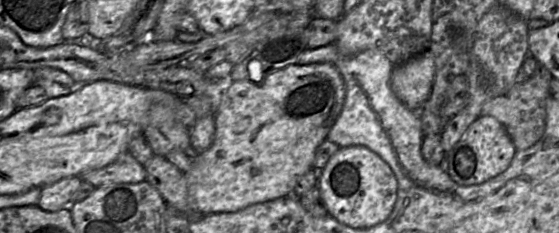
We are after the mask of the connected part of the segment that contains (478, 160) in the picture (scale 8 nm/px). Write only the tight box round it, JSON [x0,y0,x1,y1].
[444,116,515,186]

